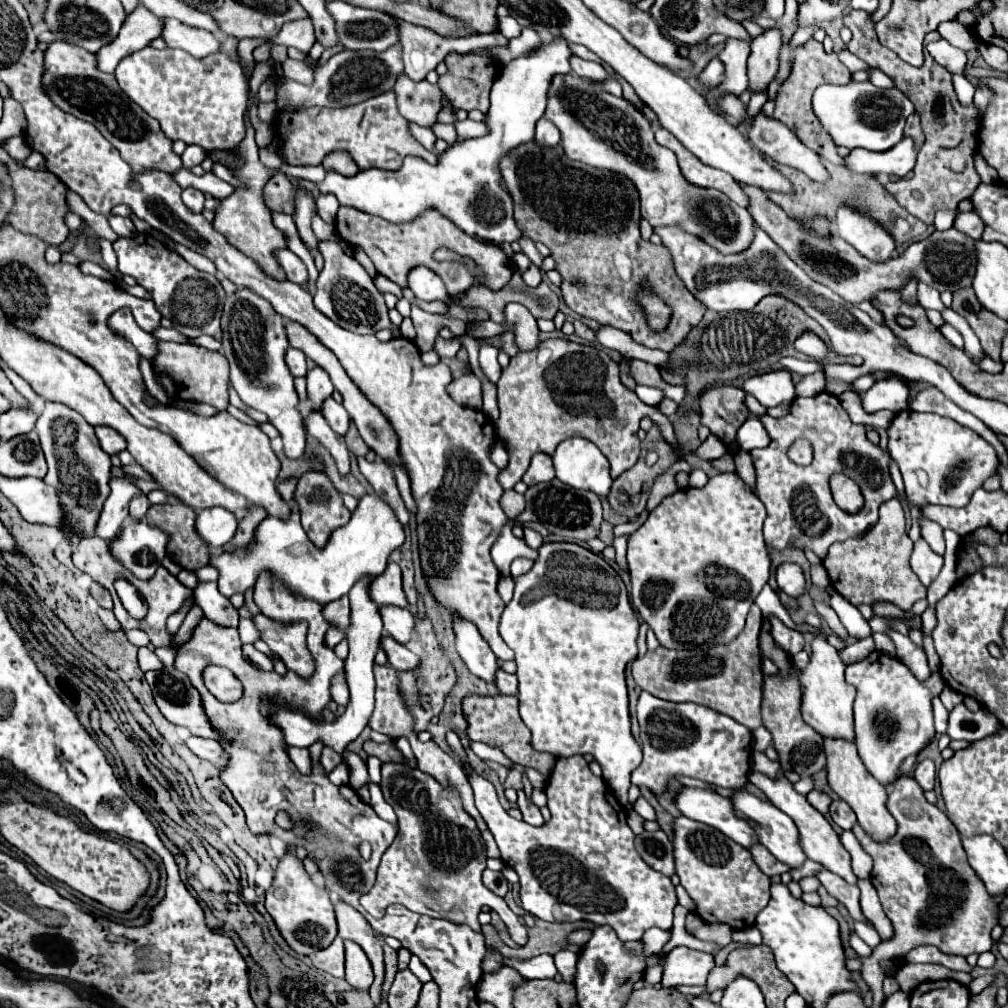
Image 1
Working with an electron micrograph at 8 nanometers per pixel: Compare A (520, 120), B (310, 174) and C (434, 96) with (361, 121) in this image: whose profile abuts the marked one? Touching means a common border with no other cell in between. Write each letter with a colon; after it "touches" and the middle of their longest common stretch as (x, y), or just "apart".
A: touches (402, 163)
B: touches (304, 165)
C: touches (397, 107)

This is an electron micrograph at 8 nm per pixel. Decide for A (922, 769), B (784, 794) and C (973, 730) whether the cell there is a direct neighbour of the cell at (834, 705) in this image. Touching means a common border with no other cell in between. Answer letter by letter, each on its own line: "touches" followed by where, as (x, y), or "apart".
A: apart
B: apart
C: apart

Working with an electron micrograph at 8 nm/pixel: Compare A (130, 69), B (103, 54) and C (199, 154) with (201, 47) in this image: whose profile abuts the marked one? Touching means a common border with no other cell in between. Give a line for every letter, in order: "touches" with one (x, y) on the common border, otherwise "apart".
A: touches (190, 53)
B: touches (161, 26)
C: apart

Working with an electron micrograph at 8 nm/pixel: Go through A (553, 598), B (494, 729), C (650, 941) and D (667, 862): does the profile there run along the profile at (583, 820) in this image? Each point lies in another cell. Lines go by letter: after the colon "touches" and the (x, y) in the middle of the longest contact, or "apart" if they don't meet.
A: touches (612, 791)
B: touches (554, 766)
C: touches (655, 927)
D: touches (646, 863)

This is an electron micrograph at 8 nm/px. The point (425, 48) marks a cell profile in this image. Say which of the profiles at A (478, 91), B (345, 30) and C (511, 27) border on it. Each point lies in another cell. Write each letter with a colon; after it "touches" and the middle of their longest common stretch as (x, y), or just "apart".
A: touches (461, 53)
B: touches (399, 31)
C: touches (502, 34)

